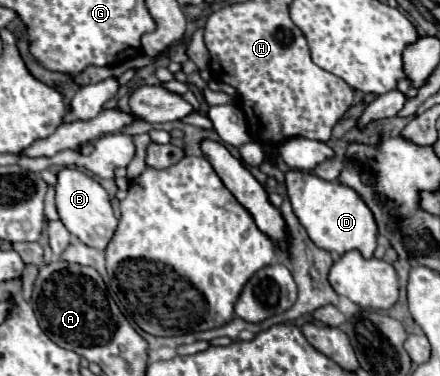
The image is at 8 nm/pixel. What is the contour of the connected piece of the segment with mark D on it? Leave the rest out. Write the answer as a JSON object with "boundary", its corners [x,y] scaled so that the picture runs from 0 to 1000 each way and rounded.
{"boundary":[[[655,455],[650,460],[650,503],[668,556],[668,572],[682,582],[686,604],[714,636],[714,652],[782,678],[786,668],[818,668],[827,689],[841,689],[855,662],[855,588],[814,513],[786,492],[723,476],[700,455]]]}

